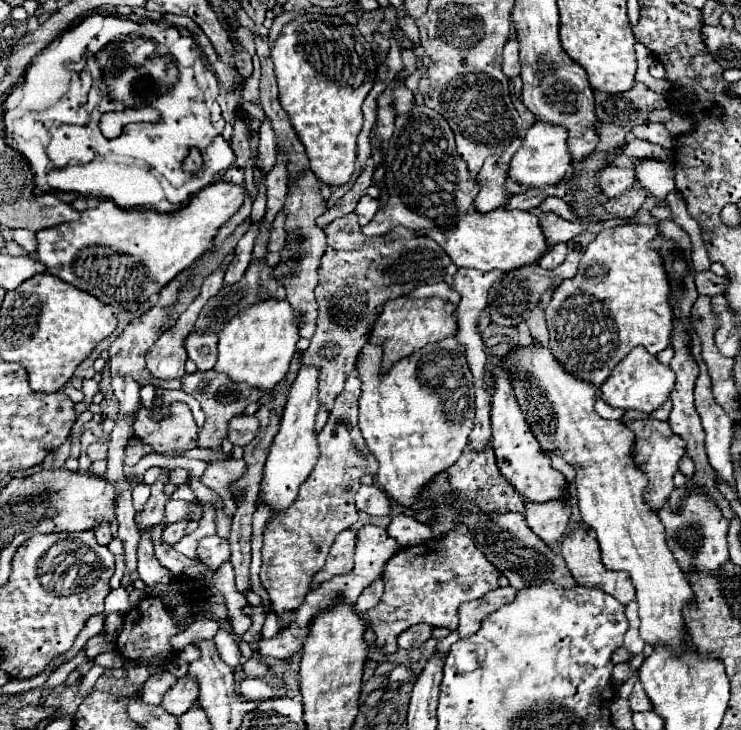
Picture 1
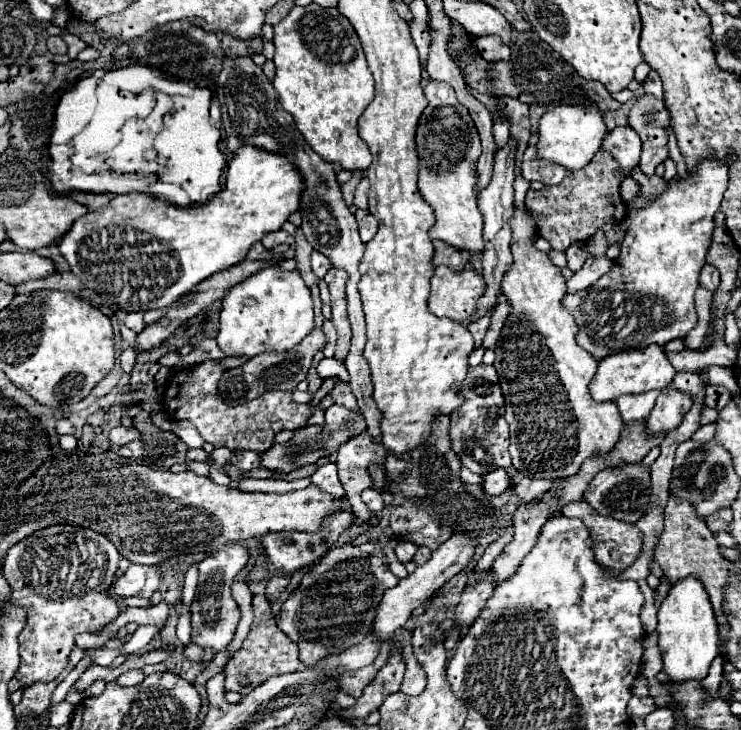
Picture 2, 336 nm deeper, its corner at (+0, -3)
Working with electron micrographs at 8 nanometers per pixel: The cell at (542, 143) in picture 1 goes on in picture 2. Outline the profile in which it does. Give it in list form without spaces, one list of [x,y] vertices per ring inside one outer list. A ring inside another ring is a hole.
[[[560,104],[554,110],[548,110],[540,118],[538,126],[538,158],[548,160],[554,164],[564,166],[568,172],[576,172],[584,168],[592,156],[600,150],[600,144],[604,140],[606,126],[604,126],[604,114],[598,112],[598,108],[584,108],[584,106],[570,106]]]

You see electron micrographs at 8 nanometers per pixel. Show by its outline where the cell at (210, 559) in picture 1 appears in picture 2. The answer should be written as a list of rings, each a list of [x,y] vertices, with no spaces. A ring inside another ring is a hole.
[[[130,564],[126,574],[110,588],[112,598],[118,596],[140,596],[140,598],[150,598],[162,580],[162,572],[158,566],[142,566],[142,564]]]

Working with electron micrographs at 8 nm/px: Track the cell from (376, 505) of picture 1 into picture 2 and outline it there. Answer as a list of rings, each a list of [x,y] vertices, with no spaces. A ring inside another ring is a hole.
[[[366,488],[362,492],[362,500],[364,504],[372,510],[372,512],[380,512],[384,508],[384,502],[382,502],[382,494],[378,490],[372,490],[372,488]]]

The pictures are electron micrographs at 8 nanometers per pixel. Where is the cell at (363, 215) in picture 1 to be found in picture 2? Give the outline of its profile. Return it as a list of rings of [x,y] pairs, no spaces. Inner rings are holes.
[[[366,214],[364,220],[360,222],[360,238],[362,238],[362,242],[368,242],[376,234],[376,230],[378,230],[376,218],[372,214]]]

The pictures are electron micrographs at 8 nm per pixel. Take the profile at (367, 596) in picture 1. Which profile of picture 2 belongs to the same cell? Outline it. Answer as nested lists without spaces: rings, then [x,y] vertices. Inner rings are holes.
[[[262,594],[252,596],[252,608],[254,608],[254,622],[250,628],[250,634],[246,636],[242,648],[234,654],[234,658],[226,664],[226,690],[234,690],[238,694],[246,694],[252,688],[256,688],[258,684],[262,684],[266,678],[274,676],[274,674],[286,674],[286,672],[294,672],[298,668],[302,668],[302,662],[298,658],[298,644],[286,636],[276,620],[272,618],[272,610],[268,600]]]

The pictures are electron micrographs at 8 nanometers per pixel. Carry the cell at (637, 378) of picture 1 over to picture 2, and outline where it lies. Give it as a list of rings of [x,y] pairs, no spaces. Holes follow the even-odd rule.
[[[650,344],[642,350],[620,352],[618,356],[606,356],[606,360],[598,364],[598,372],[590,382],[590,394],[596,402],[606,402],[606,400],[616,400],[622,394],[642,394],[654,388],[662,390],[672,384],[674,374],[676,370],[668,362],[668,356],[662,350],[662,346]]]

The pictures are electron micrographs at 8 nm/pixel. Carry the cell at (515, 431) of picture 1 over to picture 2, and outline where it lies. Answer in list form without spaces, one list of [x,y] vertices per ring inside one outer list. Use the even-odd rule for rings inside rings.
[[[502,468],[488,472],[488,474],[484,476],[482,486],[484,486],[484,492],[486,492],[488,496],[496,496],[496,494],[502,494],[502,492],[506,492],[506,490],[512,488],[510,476],[508,476]]]

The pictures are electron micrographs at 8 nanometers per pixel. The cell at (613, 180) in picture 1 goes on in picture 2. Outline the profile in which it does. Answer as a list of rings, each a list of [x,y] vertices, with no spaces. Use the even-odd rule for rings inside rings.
[[[618,126],[610,130],[602,140],[602,150],[610,152],[612,158],[620,164],[622,176],[630,176],[632,170],[638,166],[640,148],[640,136],[630,126]]]

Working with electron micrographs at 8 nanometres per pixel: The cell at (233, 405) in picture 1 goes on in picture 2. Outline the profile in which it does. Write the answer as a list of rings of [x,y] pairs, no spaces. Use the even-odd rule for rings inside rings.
[[[314,328],[310,332],[310,336],[306,336],[306,340],[302,340],[302,344],[298,344],[298,348],[292,348],[290,352],[286,352],[282,356],[254,356],[254,360],[248,360],[246,364],[226,370],[222,374],[222,378],[218,380],[218,394],[226,404],[240,406],[240,404],[246,404],[246,402],[262,396],[268,390],[294,390],[296,384],[306,378],[314,352],[318,348],[324,348],[324,344],[326,344],[324,332],[320,328]]]

